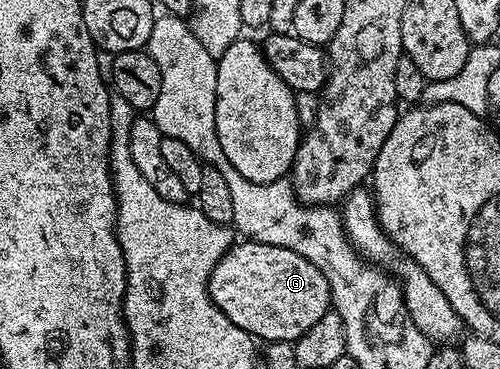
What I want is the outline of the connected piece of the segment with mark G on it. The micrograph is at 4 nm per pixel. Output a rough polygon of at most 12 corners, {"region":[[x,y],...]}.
{"region":[[251,239],[226,251],[214,305],[262,342],[332,308],[308,258]]}

